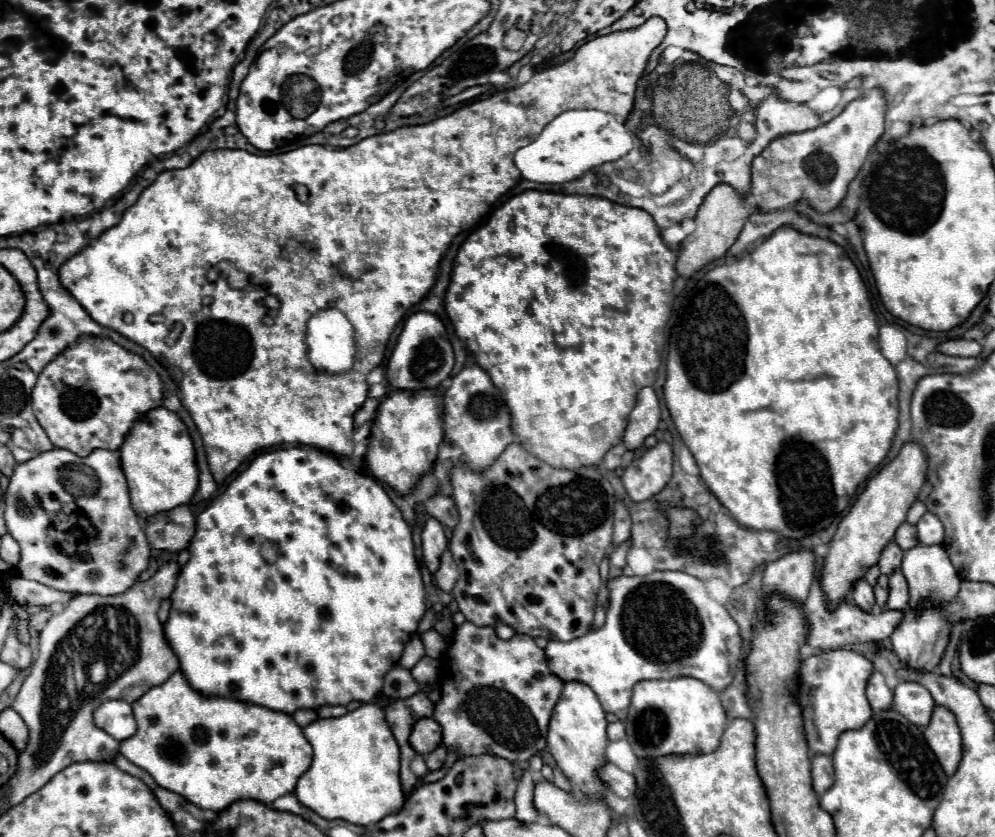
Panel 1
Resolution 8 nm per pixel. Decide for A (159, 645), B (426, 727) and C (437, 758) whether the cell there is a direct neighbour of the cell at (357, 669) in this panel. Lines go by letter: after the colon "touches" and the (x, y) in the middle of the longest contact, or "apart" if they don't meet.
A: touches (172, 651)
B: apart
C: apart

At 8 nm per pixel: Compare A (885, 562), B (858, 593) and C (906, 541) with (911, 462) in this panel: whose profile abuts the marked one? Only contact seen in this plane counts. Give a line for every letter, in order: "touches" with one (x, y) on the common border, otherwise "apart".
A: touches (881, 551)
B: touches (853, 583)
C: touches (897, 529)

